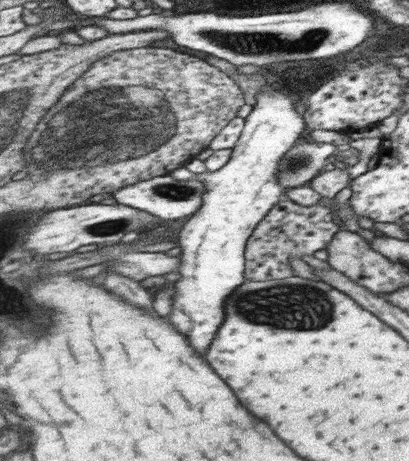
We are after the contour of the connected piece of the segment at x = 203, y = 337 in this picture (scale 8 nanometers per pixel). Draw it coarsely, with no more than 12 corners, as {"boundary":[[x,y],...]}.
{"boundary":[[266,84],[179,233],[168,319],[200,355],[247,281],[247,243],[284,199],[308,132]]}

